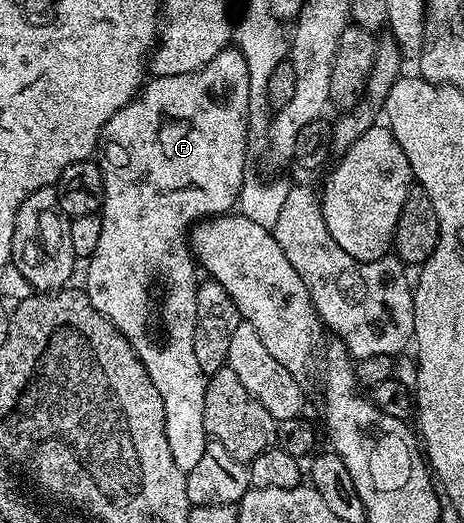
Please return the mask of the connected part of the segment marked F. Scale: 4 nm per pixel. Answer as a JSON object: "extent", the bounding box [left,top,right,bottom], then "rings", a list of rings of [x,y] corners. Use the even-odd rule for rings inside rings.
{"extent":[86,49,250,472],"rings":[[[225,49],[214,57],[201,69],[185,75],[158,75],[149,78],[141,86],[138,94],[130,100],[125,107],[118,109],[110,121],[100,130],[102,151],[104,147],[104,159],[99,160],[100,172],[104,175],[104,206],[100,220],[102,221],[102,237],[98,241],[98,249],[87,260],[88,263],[88,287],[86,294],[91,300],[96,311],[102,313],[128,338],[130,345],[136,351],[137,357],[142,361],[146,373],[150,373],[150,379],[154,381],[154,387],[164,402],[166,409],[166,441],[170,441],[170,457],[174,457],[174,465],[178,469],[188,472],[198,465],[206,445],[210,442],[204,428],[204,384],[206,376],[202,369],[198,369],[198,360],[194,357],[194,333],[196,332],[196,289],[198,278],[198,263],[194,258],[190,246],[190,232],[193,226],[202,219],[210,219],[217,215],[229,214],[237,206],[240,190],[246,178],[244,162],[250,156],[250,144],[248,141],[248,70],[246,61],[238,49]]]}

